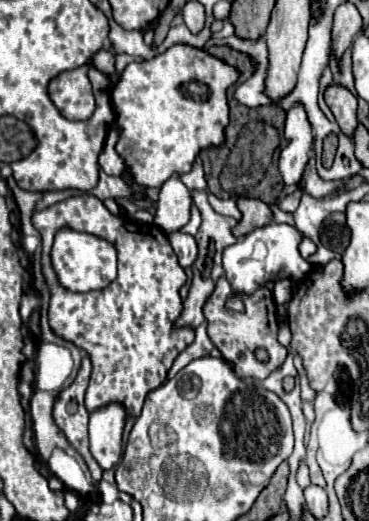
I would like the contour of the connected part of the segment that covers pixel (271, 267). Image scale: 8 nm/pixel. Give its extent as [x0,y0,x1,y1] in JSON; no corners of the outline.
[222,223,312,311]

